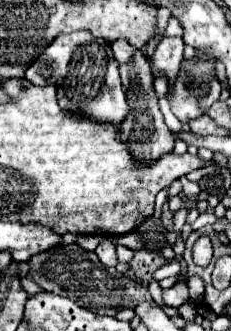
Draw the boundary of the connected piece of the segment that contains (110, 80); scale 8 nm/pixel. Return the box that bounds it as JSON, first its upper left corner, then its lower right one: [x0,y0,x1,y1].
[25,31,129,125]

